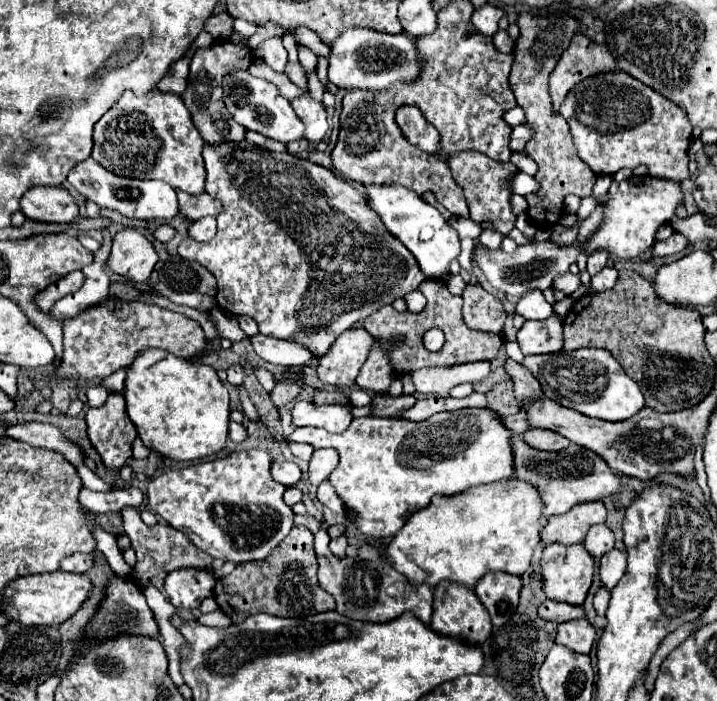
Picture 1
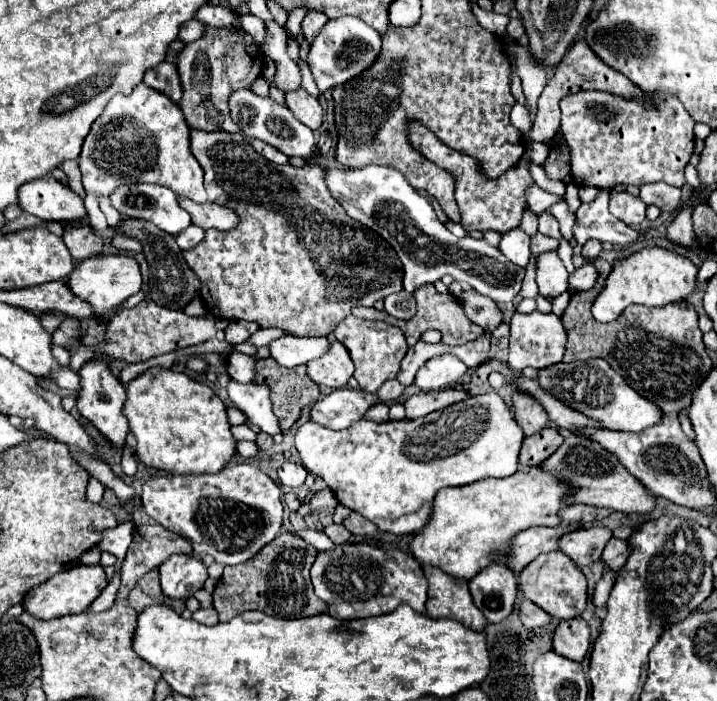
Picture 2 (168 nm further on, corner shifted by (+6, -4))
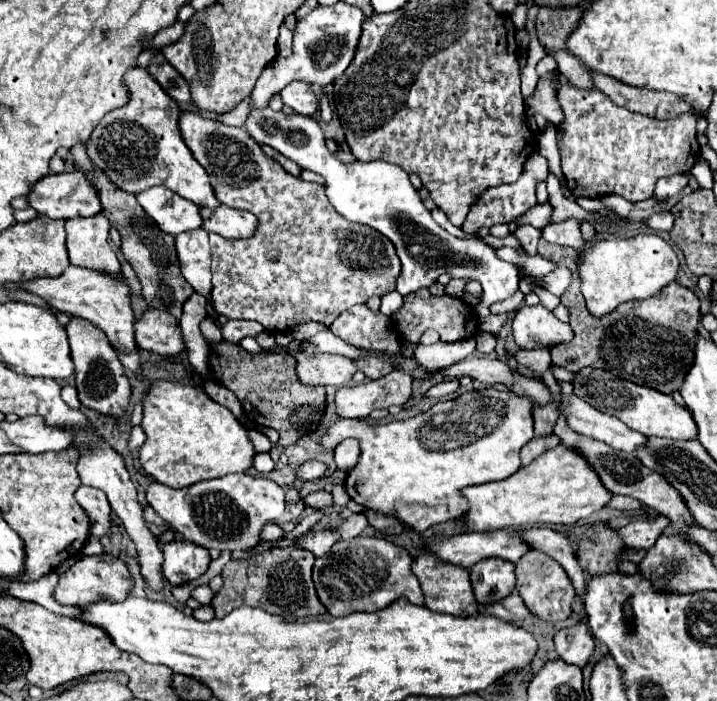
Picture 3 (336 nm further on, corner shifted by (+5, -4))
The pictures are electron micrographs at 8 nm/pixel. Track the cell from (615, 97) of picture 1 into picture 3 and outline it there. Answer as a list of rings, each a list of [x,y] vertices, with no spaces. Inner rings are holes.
[[[562,84],[558,88],[558,102],[564,110],[564,126],[558,130],[558,148],[562,156],[562,172],[568,190],[580,198],[600,198],[604,194],[618,194],[630,202],[648,200],[654,192],[654,184],[662,176],[676,176],[690,172],[690,168],[700,160],[700,146],[696,142],[696,116],[680,114],[672,120],[656,120],[616,106],[600,90],[584,90],[576,86]]]

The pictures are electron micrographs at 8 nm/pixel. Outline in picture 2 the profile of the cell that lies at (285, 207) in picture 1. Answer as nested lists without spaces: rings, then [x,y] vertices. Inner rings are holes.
[[[191,130],[191,152],[197,158],[197,162],[201,164],[201,168],[205,170],[205,190],[207,190],[207,198],[209,202],[215,202],[219,206],[227,206],[231,210],[237,212],[237,216],[241,218],[241,222],[229,230],[229,232],[217,232],[217,230],[207,230],[205,238],[191,250],[183,252],[187,266],[199,276],[199,280],[203,282],[201,286],[201,298],[205,302],[205,306],[209,308],[211,314],[227,318],[227,320],[253,320],[257,322],[261,328],[281,328],[291,332],[293,336],[329,336],[335,326],[351,314],[351,308],[355,306],[373,306],[377,300],[383,300],[385,296],[393,294],[393,292],[401,292],[403,290],[403,270],[401,270],[401,262],[397,260],[395,250],[373,230],[365,228],[363,224],[351,220],[345,210],[339,206],[339,202],[335,202],[335,198],[331,196],[331,192],[325,186],[325,178],[319,166],[311,166],[307,164],[305,168],[295,168],[291,164],[287,166],[279,166],[273,162],[267,162],[259,152],[253,150],[253,146],[249,144],[249,140],[241,134],[225,134],[225,132],[205,132],[205,130]]]

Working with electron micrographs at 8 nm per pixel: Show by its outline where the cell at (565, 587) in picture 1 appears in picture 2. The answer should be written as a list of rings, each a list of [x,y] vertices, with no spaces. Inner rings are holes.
[[[563,552],[539,554],[539,558],[529,562],[523,572],[519,572],[519,586],[527,600],[541,606],[557,620],[571,620],[585,610],[587,580],[575,562],[571,562],[571,558],[567,558]]]

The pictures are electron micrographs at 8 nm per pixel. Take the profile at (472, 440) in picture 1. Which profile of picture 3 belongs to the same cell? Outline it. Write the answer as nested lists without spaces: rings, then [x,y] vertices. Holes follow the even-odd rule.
[[[494,388],[472,390],[454,400],[438,402],[414,418],[392,420],[388,424],[370,424],[368,420],[356,418],[336,420],[328,426],[318,444],[324,448],[324,452],[334,452],[342,440],[356,438],[360,442],[360,458],[344,482],[348,496],[366,510],[392,516],[404,526],[422,534],[434,524],[448,522],[464,514],[468,504],[464,498],[460,498],[462,488],[504,480],[520,468],[520,448],[534,438],[532,408],[534,406],[528,402],[528,398],[520,398],[512,392],[498,392]]]

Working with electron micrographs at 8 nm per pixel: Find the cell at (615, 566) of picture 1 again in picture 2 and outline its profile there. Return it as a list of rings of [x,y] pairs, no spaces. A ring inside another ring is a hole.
[[[611,538],[603,550],[603,562],[609,570],[619,572],[623,568],[623,564],[627,562],[629,554],[631,554],[631,544],[629,540],[619,540],[619,538]]]

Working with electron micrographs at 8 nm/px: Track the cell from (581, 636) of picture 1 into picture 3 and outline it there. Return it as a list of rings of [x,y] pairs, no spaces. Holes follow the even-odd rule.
[[[574,624],[570,628],[562,628],[556,636],[554,636],[554,646],[558,656],[568,662],[568,664],[576,664],[580,668],[584,668],[594,652],[594,638],[590,636],[586,624]]]

